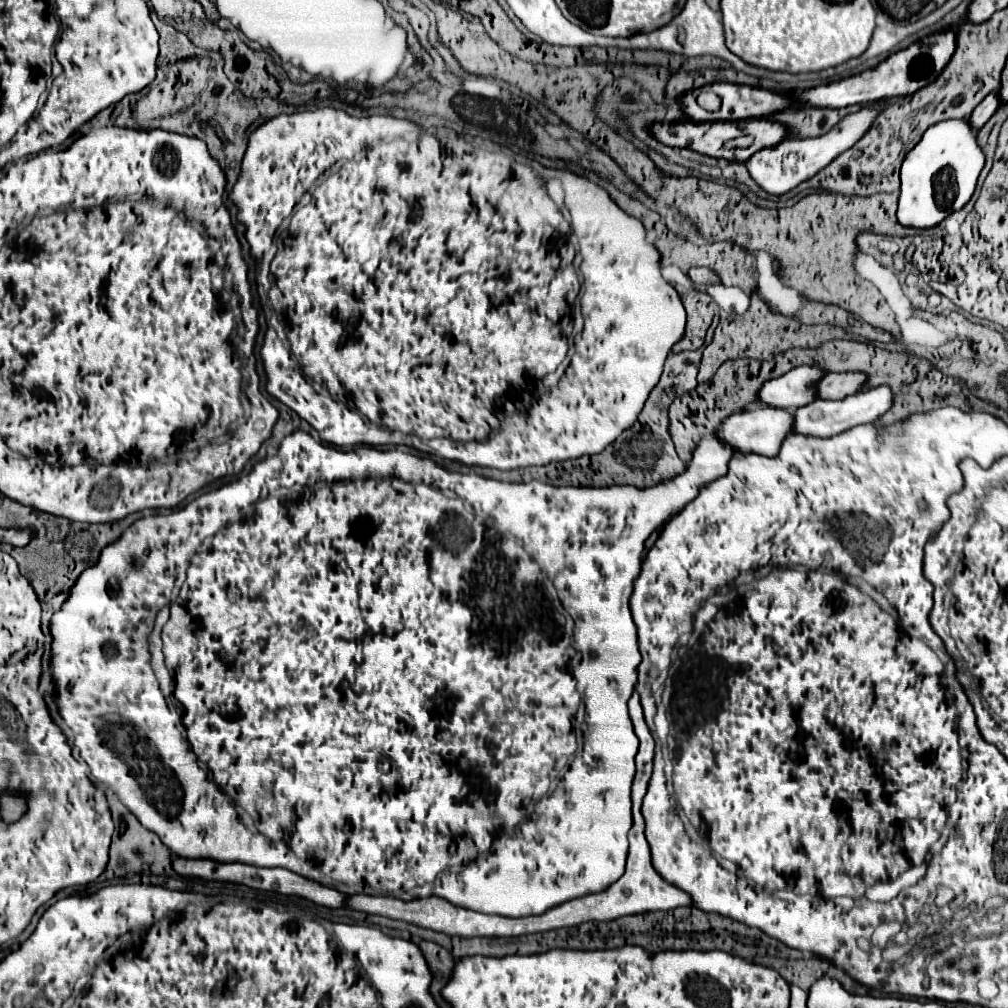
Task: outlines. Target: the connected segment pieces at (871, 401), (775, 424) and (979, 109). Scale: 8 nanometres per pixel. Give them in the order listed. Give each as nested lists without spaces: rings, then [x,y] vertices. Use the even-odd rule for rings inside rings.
[[[875,387],[875,389],[859,391],[859,393],[855,393],[851,397],[845,397],[841,401],[819,401],[819,399],[815,399],[809,405],[799,407],[795,411],[795,415],[793,415],[793,433],[813,435],[813,437],[833,437],[837,433],[843,433],[843,429],[873,423],[889,407],[891,407],[889,387]]]
[[[761,407],[755,411],[735,413],[723,421],[723,425],[717,431],[717,437],[727,443],[735,453],[759,453],[767,457],[775,457],[779,453],[779,447],[783,439],[791,433],[791,413],[783,409],[771,409]]]
[[[997,91],[989,93],[989,95],[975,107],[975,111],[971,113],[971,125],[975,125],[975,129],[983,127],[983,125],[989,121],[989,117],[997,111],[999,105],[1001,105],[999,93],[997,93]]]

